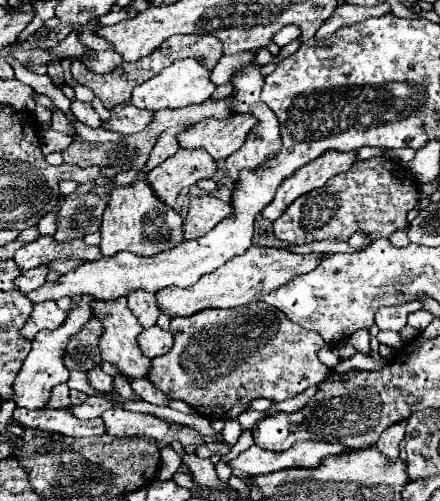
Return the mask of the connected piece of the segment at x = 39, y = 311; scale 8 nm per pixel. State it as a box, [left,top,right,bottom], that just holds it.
[21,301,67,341]

